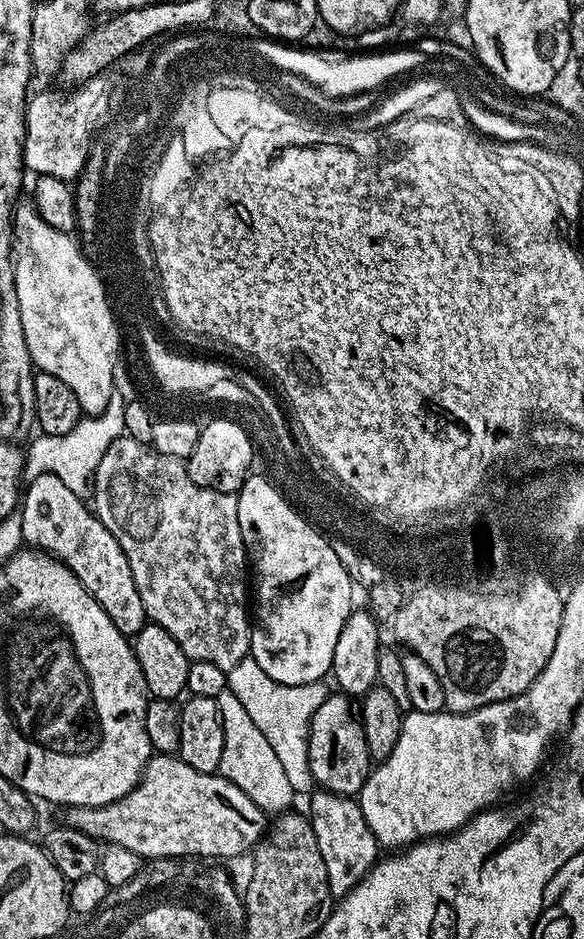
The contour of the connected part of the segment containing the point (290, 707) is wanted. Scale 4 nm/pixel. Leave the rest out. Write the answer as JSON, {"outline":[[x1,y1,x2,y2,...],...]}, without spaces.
{"outline":[[249,654,238,662,238,666,230,669,227,689,234,692,235,697,242,702,243,708,250,714,251,721,258,726,262,735,274,750,275,757,283,767,287,781,296,794,311,793,314,788,310,762,308,761,308,731,314,718,314,710,326,702,330,694,327,683,315,680,309,684,286,686,282,682,274,682,258,662]]}

